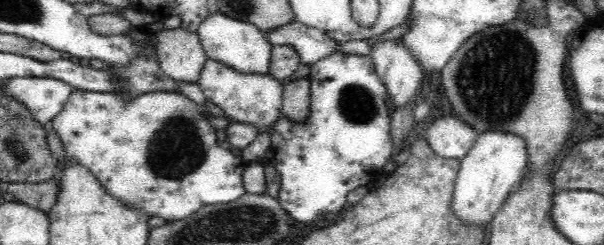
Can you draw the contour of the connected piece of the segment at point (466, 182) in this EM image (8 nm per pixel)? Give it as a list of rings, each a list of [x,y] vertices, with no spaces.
[[[500,130],[482,132],[476,138],[472,150],[460,160],[460,172],[452,196],[454,216],[458,216],[464,224],[490,228],[496,212],[500,212],[506,198],[524,178],[526,168],[528,168],[528,150],[522,136]]]

